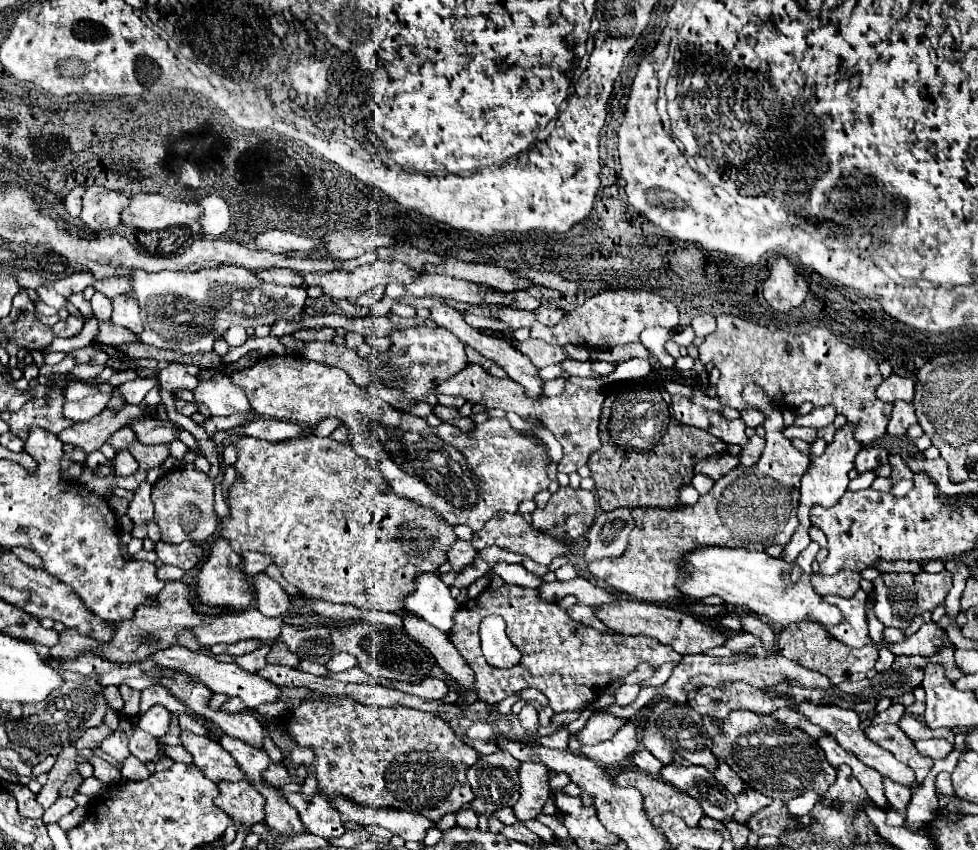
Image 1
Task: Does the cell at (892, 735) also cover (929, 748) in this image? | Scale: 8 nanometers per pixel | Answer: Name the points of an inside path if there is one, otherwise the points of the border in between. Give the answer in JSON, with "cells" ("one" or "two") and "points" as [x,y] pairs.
{"cells":"two","points":[[914,741],[914,746],[916,747],[916,750],[918,750],[918,752],[922,756],[934,760]]}

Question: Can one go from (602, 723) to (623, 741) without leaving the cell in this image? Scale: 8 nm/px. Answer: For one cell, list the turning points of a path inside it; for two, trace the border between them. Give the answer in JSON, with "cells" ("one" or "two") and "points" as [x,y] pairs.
{"cells":"two","points":[[581,745],[601,744],[604,740],[613,738],[616,732],[623,728],[628,721]]}

